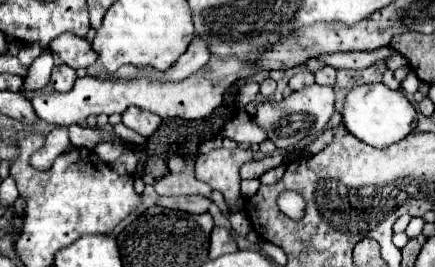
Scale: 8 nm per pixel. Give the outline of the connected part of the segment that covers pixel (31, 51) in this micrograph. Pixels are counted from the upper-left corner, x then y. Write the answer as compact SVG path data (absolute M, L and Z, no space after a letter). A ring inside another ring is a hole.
M28 44L28 46L24 46L20 52L18 52L18 58L20 58L20 62L24 64L24 66L30 66L42 52L46 52L46 50L50 50L50 48L42 48L42 46L38 46L38 44Z

